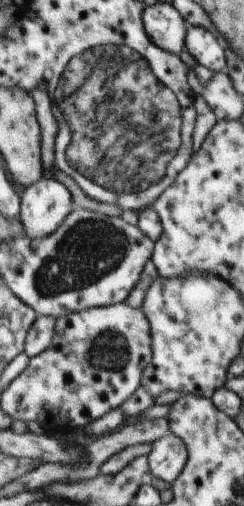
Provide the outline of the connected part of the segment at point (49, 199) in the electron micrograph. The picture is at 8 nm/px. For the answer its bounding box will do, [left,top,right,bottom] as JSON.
[19,175,75,239]

